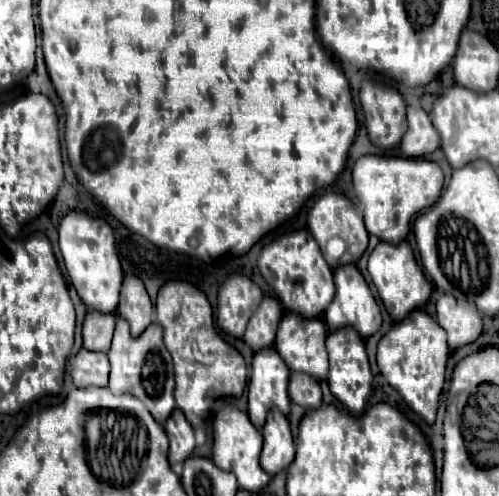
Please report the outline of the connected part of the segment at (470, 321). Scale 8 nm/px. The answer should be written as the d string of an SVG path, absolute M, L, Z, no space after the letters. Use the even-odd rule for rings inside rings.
M442 294L436 308L436 320L448 334L450 350L472 344L482 334L482 318L474 304L458 300L452 294Z

